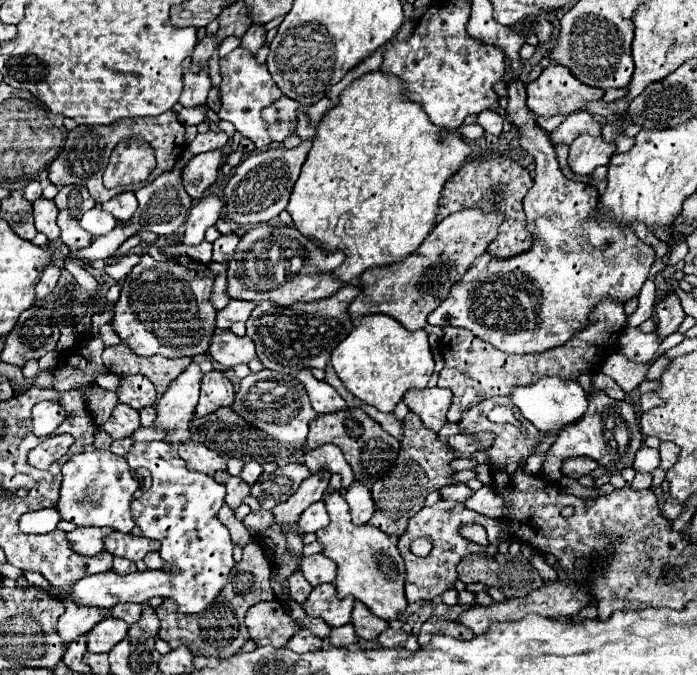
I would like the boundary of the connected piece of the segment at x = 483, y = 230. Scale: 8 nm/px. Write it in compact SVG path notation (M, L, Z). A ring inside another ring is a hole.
M499 186L491 192L493 210L485 212L479 206L465 208L443 218L423 240L423 244L405 260L389 266L373 266L361 274L361 294L349 304L353 318L363 314L389 314L399 320L407 330L419 330L427 326L427 316L449 296L451 286L463 278L473 260L479 258L489 242L497 236L497 228L503 222L503 212L497 204Z

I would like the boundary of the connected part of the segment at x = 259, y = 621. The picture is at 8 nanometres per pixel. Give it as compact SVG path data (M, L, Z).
M279 600L259 602L251 606L245 614L245 624L251 640L257 646L285 646L287 640L299 630L299 624L291 620Z

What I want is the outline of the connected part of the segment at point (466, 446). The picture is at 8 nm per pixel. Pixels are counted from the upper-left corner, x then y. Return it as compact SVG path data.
M455 434L455 436L447 438L449 448L453 448L453 452L457 452L459 456L471 456L473 452L477 452L481 448L489 448L491 442L493 442L491 434L479 434L479 436Z

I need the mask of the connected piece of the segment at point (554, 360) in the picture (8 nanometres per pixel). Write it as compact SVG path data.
M613 298L601 300L589 316L589 324L577 332L571 340L567 340L563 346L551 348L549 352L541 354L525 354L525 356L511 356L505 354L491 344L479 340L465 328L455 328L455 326L445 326L443 328L443 356L445 356L445 366L439 372L439 386L453 390L453 402L447 414L449 422L459 422L461 412L465 408L475 406L477 402L491 398L491 396L509 396L511 388L517 384L529 384L533 378L539 376L561 376L565 380L577 380L581 372L595 372L593 366L601 364L603 360L597 360L605 354L605 348L617 344L619 332L625 328L627 314L623 310L623 304Z

